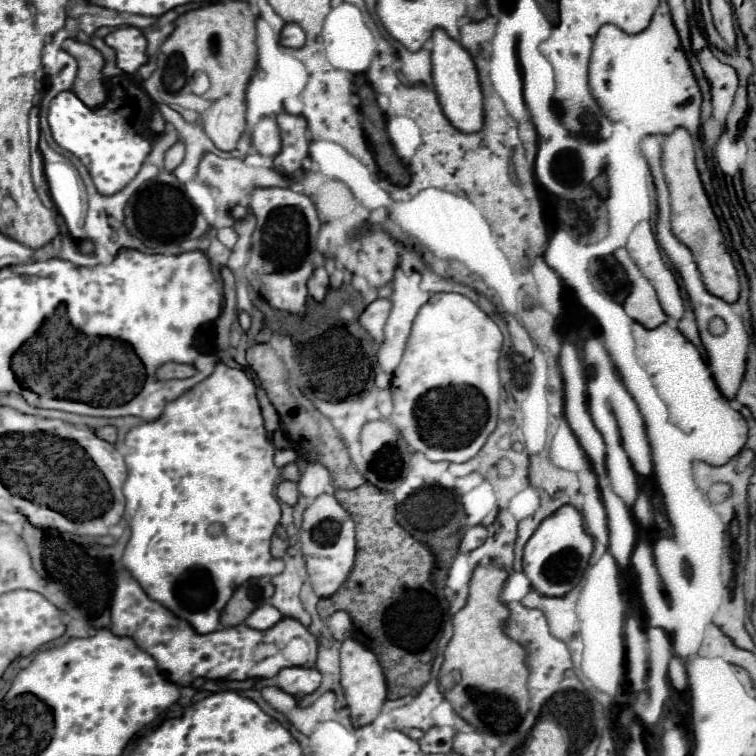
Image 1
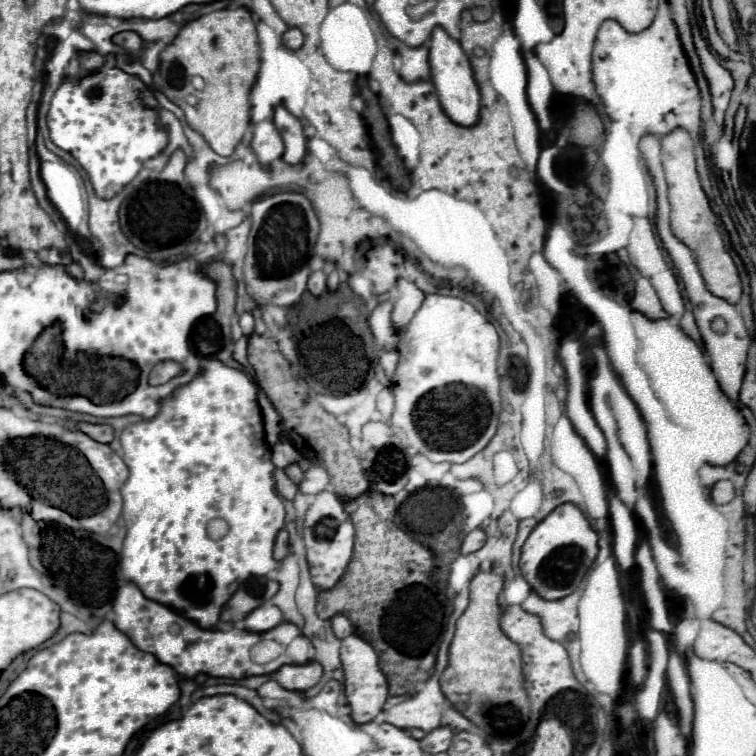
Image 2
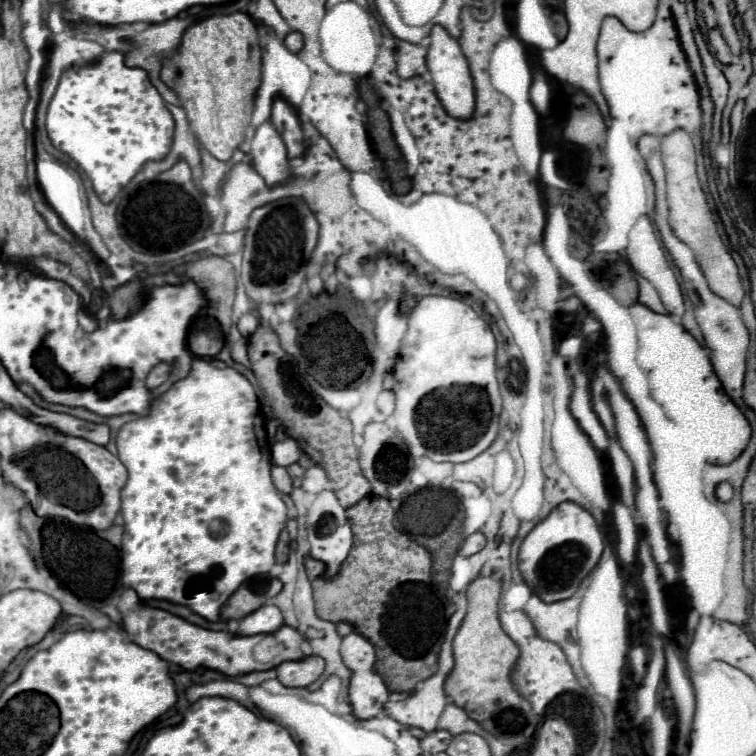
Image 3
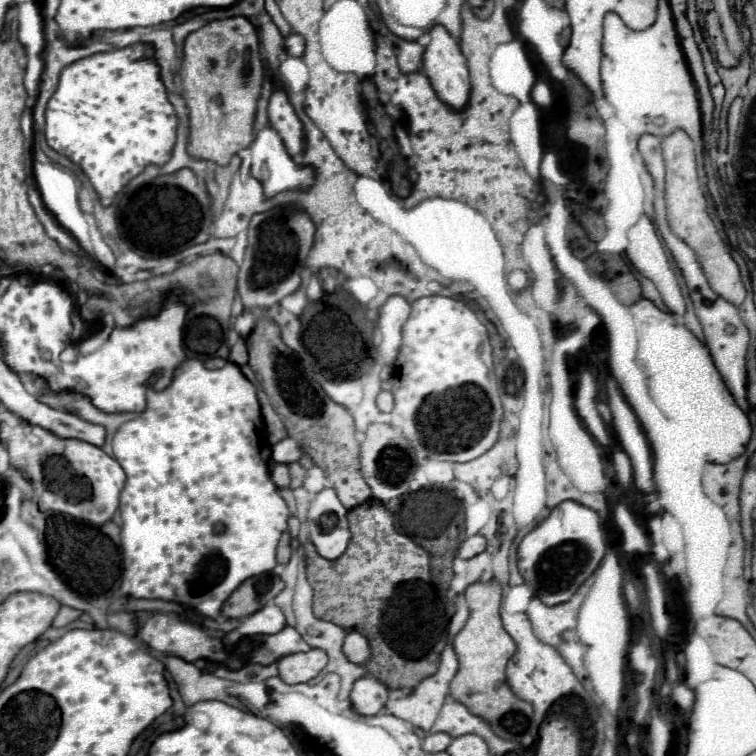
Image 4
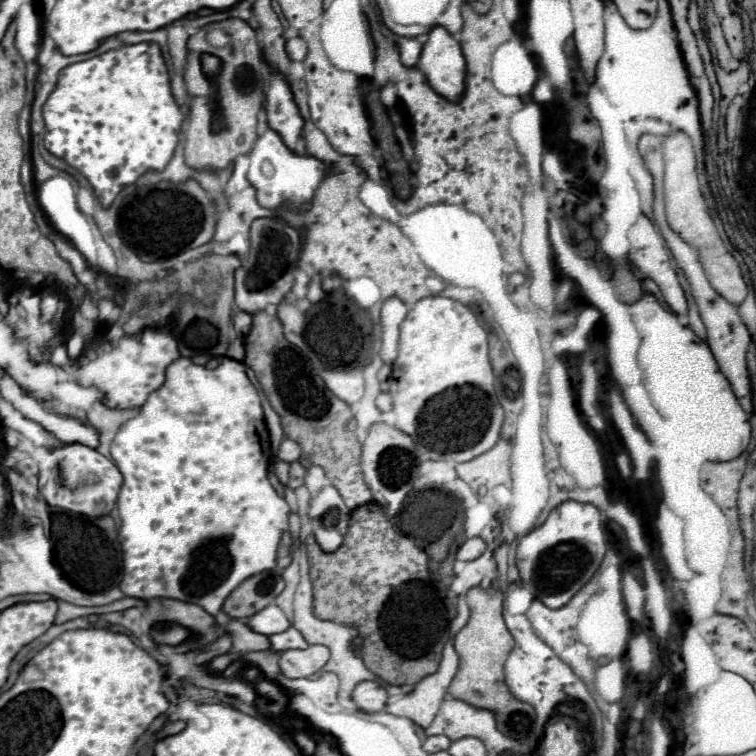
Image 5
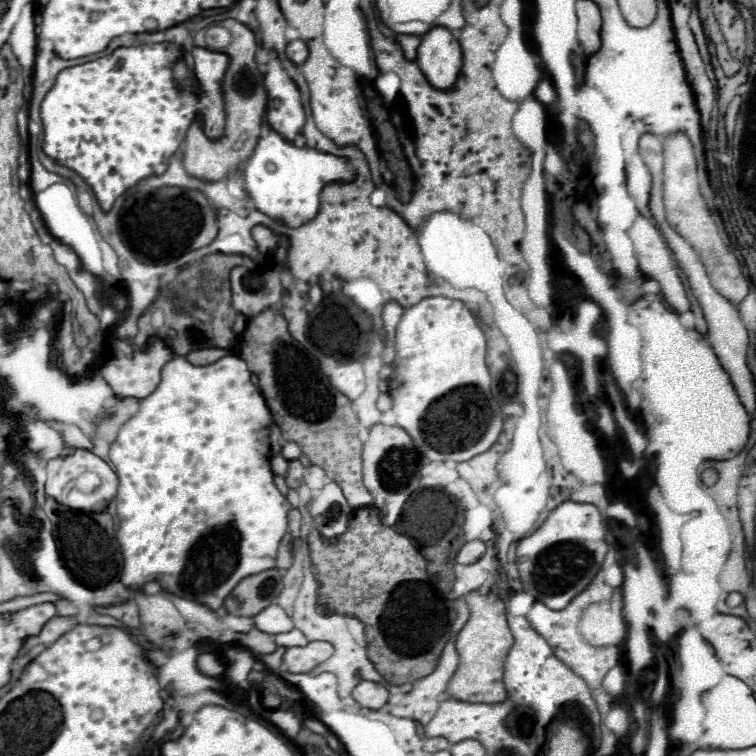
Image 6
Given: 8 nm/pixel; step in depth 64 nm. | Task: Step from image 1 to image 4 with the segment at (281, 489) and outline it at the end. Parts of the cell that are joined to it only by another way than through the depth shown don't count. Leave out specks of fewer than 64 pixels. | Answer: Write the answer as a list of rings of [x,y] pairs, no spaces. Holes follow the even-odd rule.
[[[274,464],[272,468],[272,480],[278,488],[288,488],[290,484],[290,474],[288,474],[288,466],[286,464]]]

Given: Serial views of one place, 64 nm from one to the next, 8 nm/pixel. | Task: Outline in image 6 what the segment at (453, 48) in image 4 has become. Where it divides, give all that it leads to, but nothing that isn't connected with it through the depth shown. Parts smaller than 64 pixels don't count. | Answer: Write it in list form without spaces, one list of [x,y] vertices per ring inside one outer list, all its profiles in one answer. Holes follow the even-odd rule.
[[[434,26],[422,36],[416,64],[434,88],[448,90],[458,78],[462,66],[462,48],[448,28]]]

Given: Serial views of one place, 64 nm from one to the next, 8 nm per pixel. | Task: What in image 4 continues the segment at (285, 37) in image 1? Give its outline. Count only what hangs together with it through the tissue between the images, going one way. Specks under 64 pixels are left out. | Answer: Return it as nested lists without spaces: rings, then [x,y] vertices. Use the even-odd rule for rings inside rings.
[[[290,34],[284,40],[284,48],[290,56],[302,56],[304,54],[304,38],[300,34]]]

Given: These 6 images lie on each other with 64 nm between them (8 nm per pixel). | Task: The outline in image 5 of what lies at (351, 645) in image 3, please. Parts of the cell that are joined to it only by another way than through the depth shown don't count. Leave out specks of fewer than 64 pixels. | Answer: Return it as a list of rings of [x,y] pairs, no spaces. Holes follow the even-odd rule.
[[[366,680],[366,682],[360,682],[354,688],[352,700],[356,702],[356,706],[362,712],[380,712],[386,706],[388,692],[386,692],[386,688],[384,688],[382,682],[378,682],[378,680]]]

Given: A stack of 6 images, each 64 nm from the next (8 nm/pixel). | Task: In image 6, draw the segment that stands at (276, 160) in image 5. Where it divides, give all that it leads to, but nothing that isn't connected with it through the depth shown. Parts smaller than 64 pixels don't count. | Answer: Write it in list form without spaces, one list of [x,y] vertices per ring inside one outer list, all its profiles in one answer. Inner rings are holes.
[[[274,130],[258,140],[244,170],[246,192],[254,208],[272,220],[280,220],[288,228],[300,228],[302,224],[316,218],[320,210],[320,192],[326,184],[352,182],[354,176],[356,174],[350,170],[348,158],[326,154],[308,146],[298,148]]]

